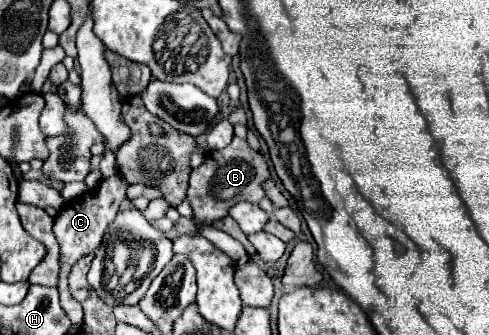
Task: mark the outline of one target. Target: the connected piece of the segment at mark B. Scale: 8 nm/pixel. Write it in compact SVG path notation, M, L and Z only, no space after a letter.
M234 136L234 140L224 148L224 150L214 150L208 152L204 164L200 168L194 168L190 174L190 188L188 188L188 198L192 202L192 210L194 210L194 220L188 218L180 218L176 222L176 228L172 232L168 232L168 238L174 240L180 234L192 234L198 232L196 222L204 222L204 224L212 224L224 216L228 216L228 210L236 204L236 202L258 202L264 196L262 190L262 182L270 178L268 172L268 164L264 160L264 156L256 150L252 150L246 140Z

